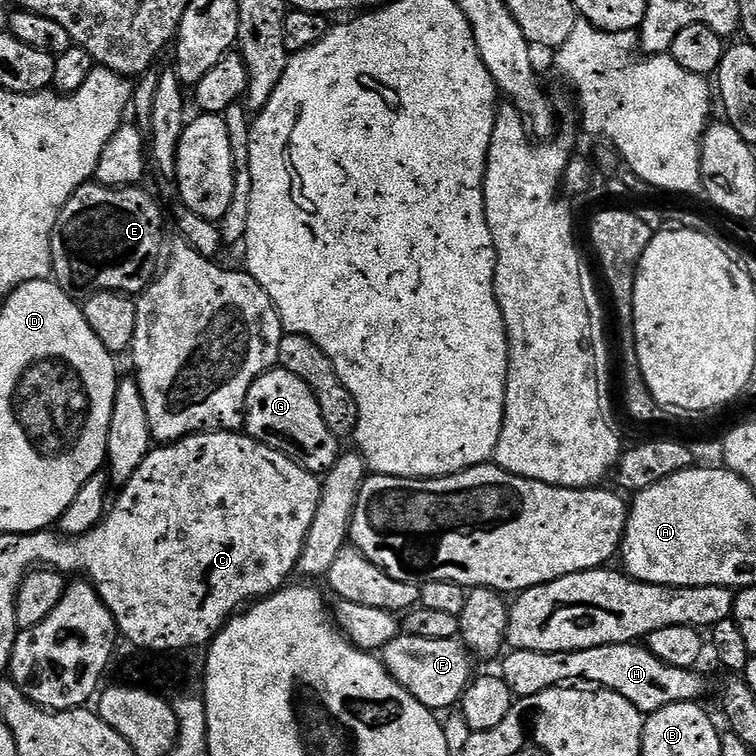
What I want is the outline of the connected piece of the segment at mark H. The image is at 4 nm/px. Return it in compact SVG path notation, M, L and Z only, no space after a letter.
M636 642L594 646L590 650L577 652L512 650L509 653L508 657L503 657L504 665L498 668L498 672L516 698L542 694L548 688L564 686L569 682L587 682L609 692L622 694L622 698L629 700L639 712L651 714L671 704L699 701L699 696L704 692L704 680L699 676L699 671L670 666L654 658L646 646Z

